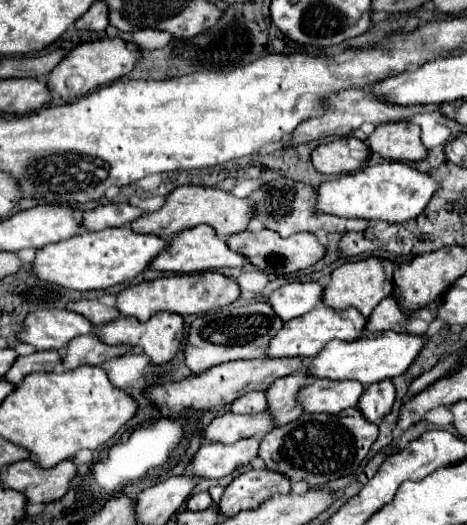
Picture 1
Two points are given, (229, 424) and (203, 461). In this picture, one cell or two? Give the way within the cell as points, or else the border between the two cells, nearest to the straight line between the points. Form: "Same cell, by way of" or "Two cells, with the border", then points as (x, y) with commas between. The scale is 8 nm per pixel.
Two cells, with the border (205, 441), (233, 444), (238, 440), (251, 437), (261, 440)

